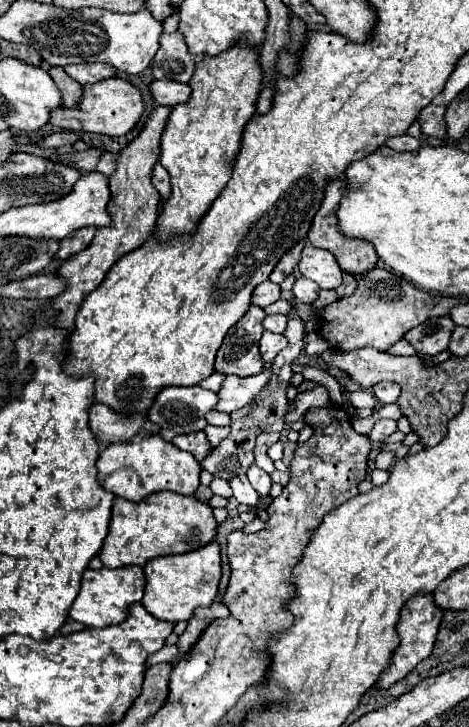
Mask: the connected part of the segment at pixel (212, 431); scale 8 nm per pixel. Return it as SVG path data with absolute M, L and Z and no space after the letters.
M208 425L204 429L204 433L208 435L208 441L212 443L212 447L220 445L220 441L228 437L228 431L230 431L230 427L212 427L212 425Z

